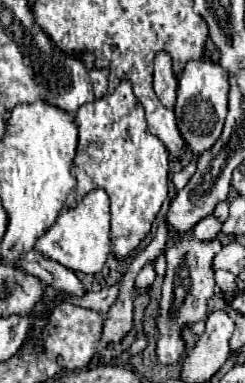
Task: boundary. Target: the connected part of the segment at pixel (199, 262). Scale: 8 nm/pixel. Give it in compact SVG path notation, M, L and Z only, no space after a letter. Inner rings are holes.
M192 231L182 233L172 247L166 249L166 275L162 285L162 299L160 299L160 317L158 317L158 343L156 343L156 357L162 365L176 363L184 353L184 341L180 339L180 331L184 325L196 323L206 317L206 303L214 295L214 269L212 261L216 253L220 253L222 245L212 241L200 241L194 237Z

